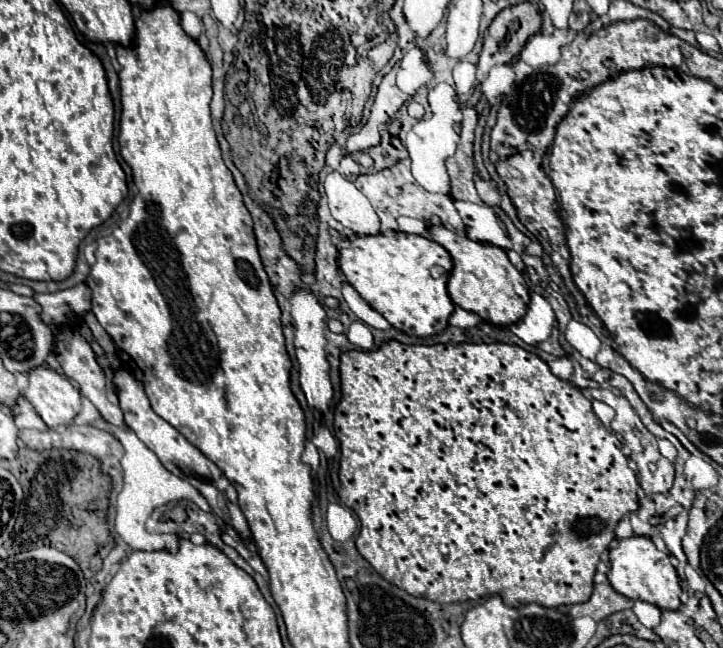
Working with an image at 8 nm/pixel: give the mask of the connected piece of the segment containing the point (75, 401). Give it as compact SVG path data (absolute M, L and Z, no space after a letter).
M43 365L29 371L25 397L49 427L67 425L81 411L79 389L65 375Z

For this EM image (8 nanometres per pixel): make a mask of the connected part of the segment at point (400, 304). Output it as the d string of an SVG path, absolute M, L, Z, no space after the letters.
M397 231L393 237L383 233L357 237L349 243L349 247L339 251L339 267L349 285L395 329L417 337L441 333L455 309L447 293L447 275L437 279L431 277L429 269L433 265L441 265L447 271L453 269L451 255L431 239L401 231Z

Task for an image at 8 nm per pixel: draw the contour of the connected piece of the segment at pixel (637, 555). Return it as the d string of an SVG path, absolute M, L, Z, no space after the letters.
M639 535L623 539L617 545L619 547L609 551L609 571L607 571L609 583L617 593L633 601L639 599L645 603L653 603L655 607L661 607L661 609L675 611L677 607L681 607L679 575L669 563L667 553L659 551L649 537L639 537Z

